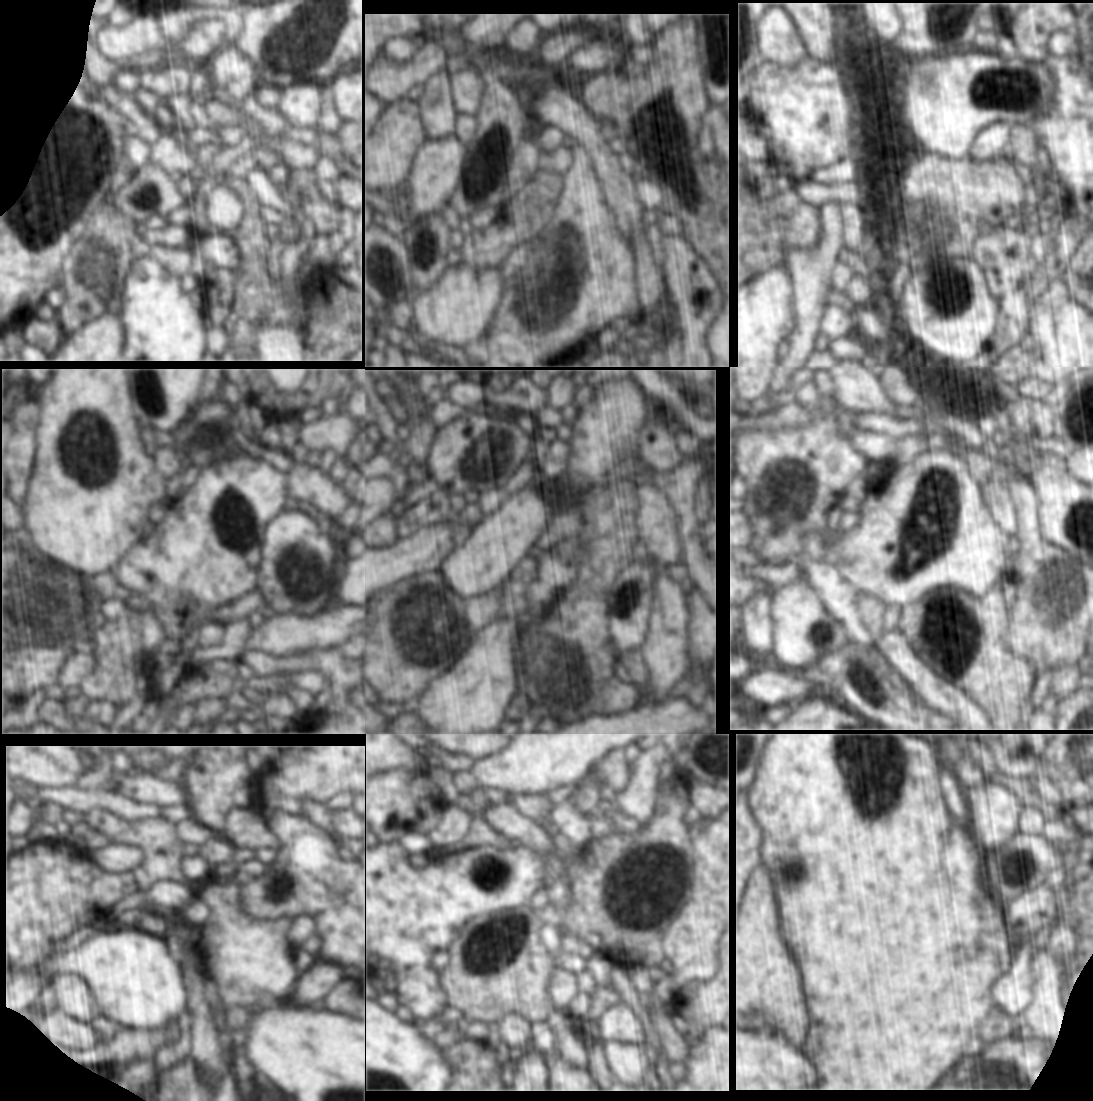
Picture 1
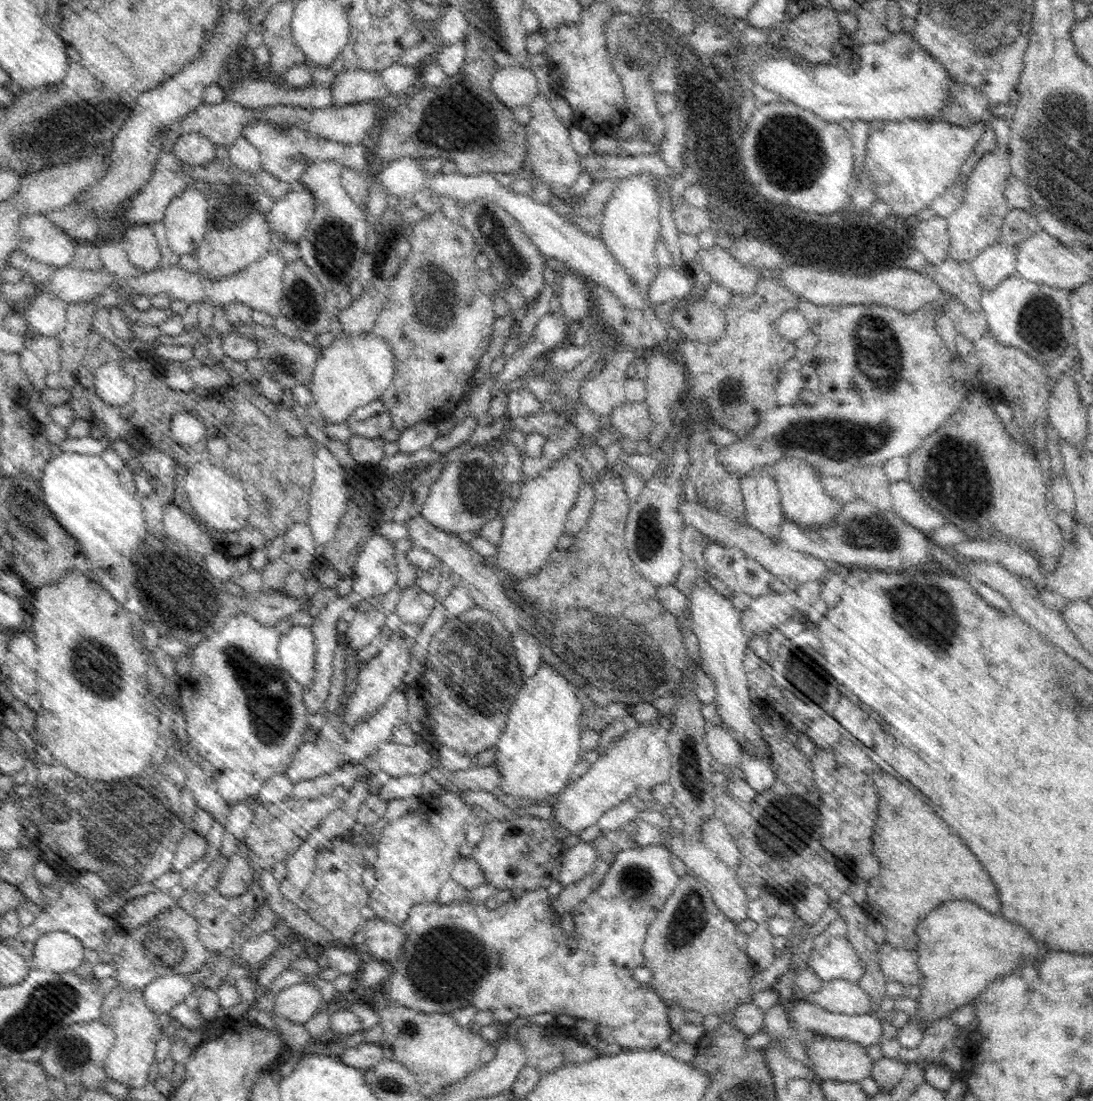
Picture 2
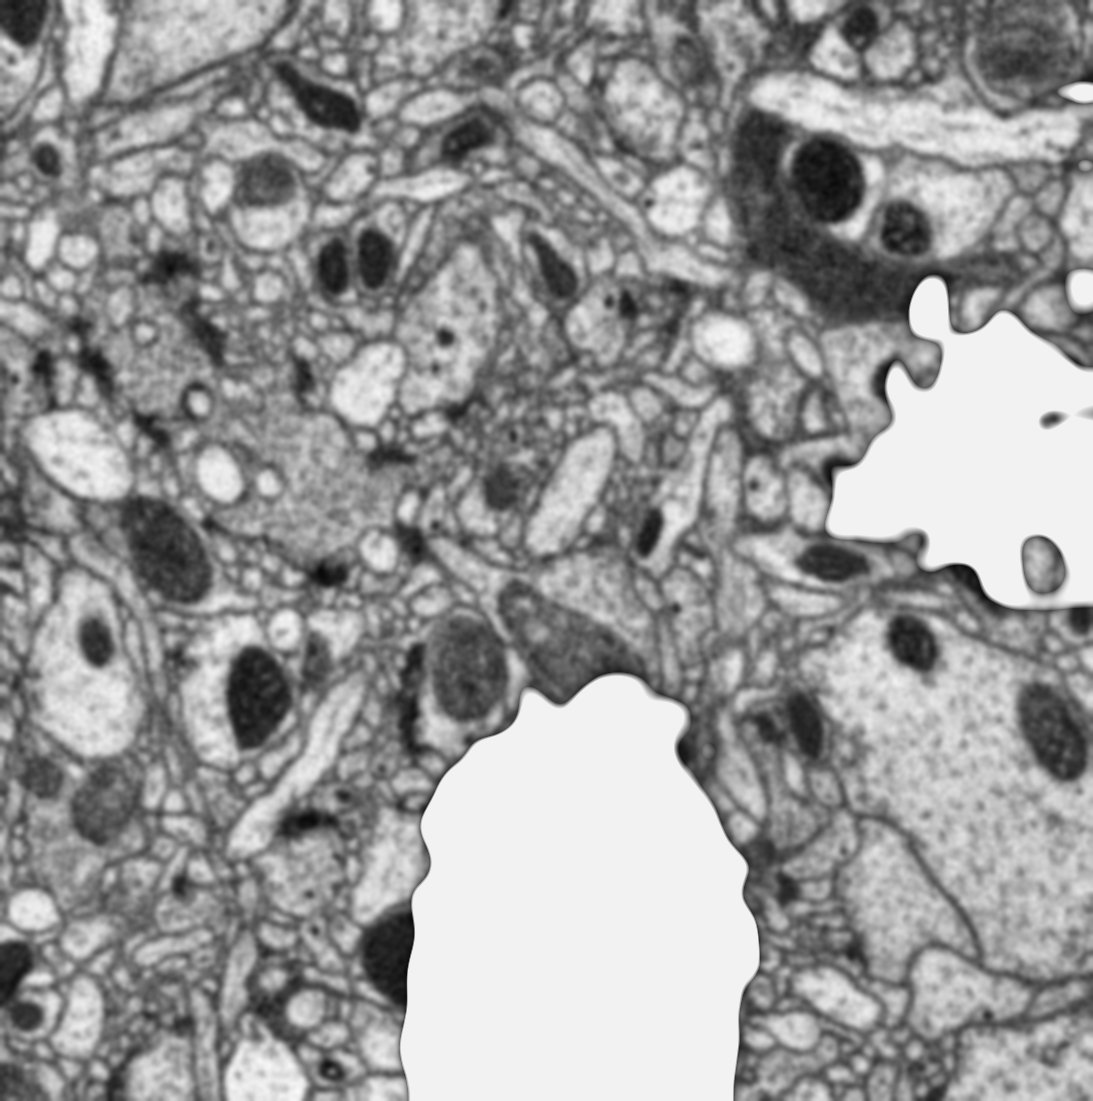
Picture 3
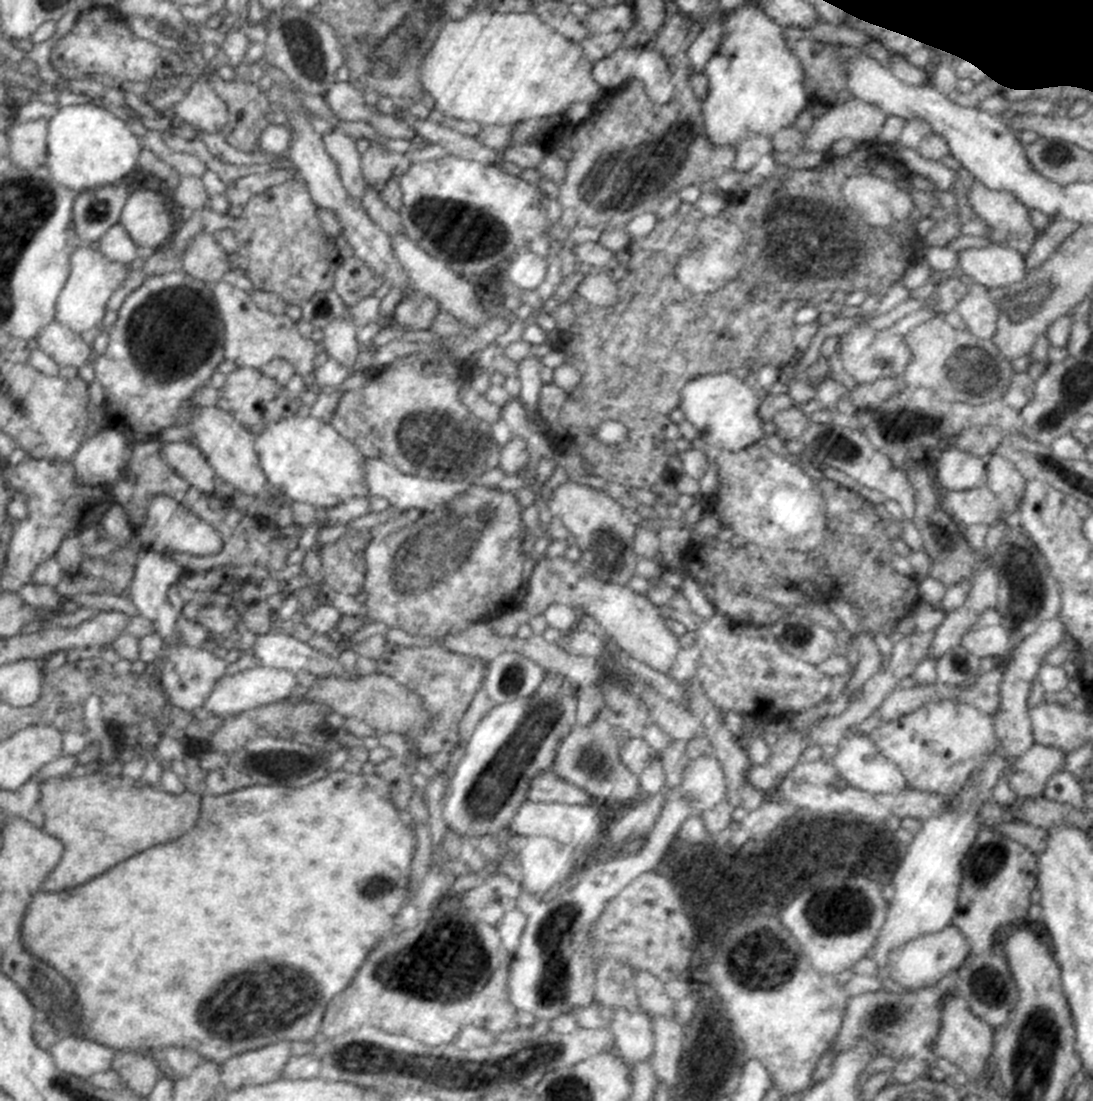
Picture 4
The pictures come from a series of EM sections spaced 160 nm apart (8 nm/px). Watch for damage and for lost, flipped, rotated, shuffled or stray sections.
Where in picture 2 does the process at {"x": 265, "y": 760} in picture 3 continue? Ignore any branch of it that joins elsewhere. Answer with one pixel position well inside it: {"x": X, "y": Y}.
{"x": 314, "y": 760}

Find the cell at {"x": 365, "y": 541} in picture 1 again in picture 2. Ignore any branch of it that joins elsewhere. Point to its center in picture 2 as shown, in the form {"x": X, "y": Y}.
{"x": 414, "y": 607}

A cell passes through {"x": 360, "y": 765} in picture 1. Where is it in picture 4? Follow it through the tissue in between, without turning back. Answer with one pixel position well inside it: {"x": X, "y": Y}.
{"x": 252, "y": 338}

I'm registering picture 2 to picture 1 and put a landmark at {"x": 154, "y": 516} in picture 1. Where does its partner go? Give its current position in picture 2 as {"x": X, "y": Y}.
{"x": 175, "y": 685}

